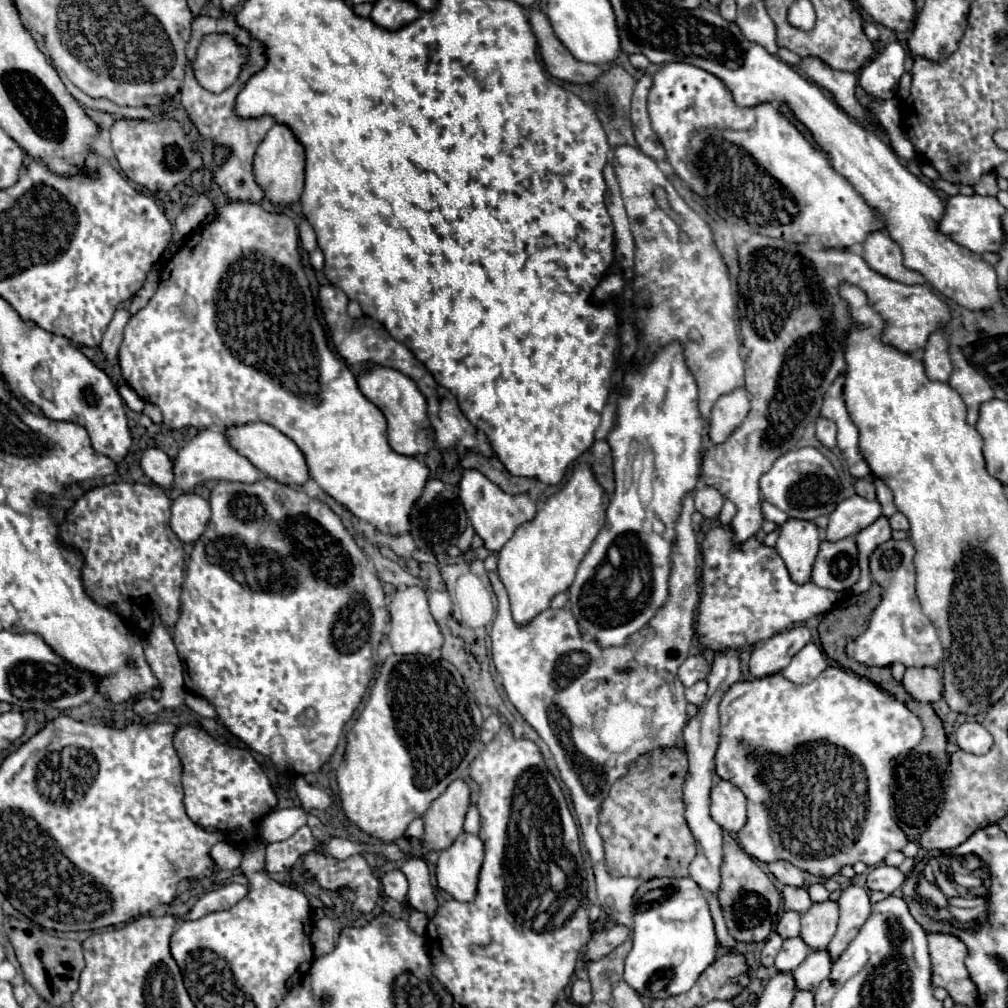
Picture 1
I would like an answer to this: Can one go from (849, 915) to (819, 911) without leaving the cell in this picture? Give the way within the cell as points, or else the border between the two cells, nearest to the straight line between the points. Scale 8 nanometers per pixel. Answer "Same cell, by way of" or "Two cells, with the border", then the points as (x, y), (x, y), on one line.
Two cells, with the border (827, 949), (828, 944), (832, 941), (833, 935), (836, 933), (837, 925), (839, 922), (839, 906), (837, 905), (837, 902)

